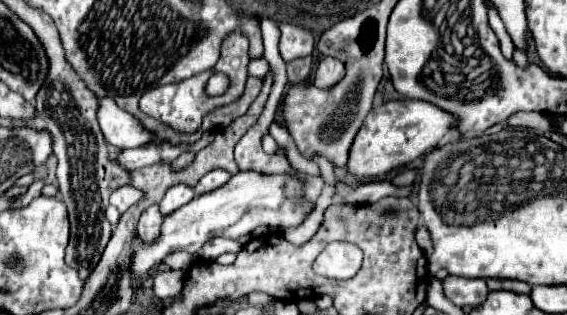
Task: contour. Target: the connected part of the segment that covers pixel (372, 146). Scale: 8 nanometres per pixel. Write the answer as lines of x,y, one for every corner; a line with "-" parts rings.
391,100
373,108
349,152
349,172
355,176
379,176
397,166
405,166
415,158
421,158
431,148
439,146
457,124
457,116
433,106
425,100

